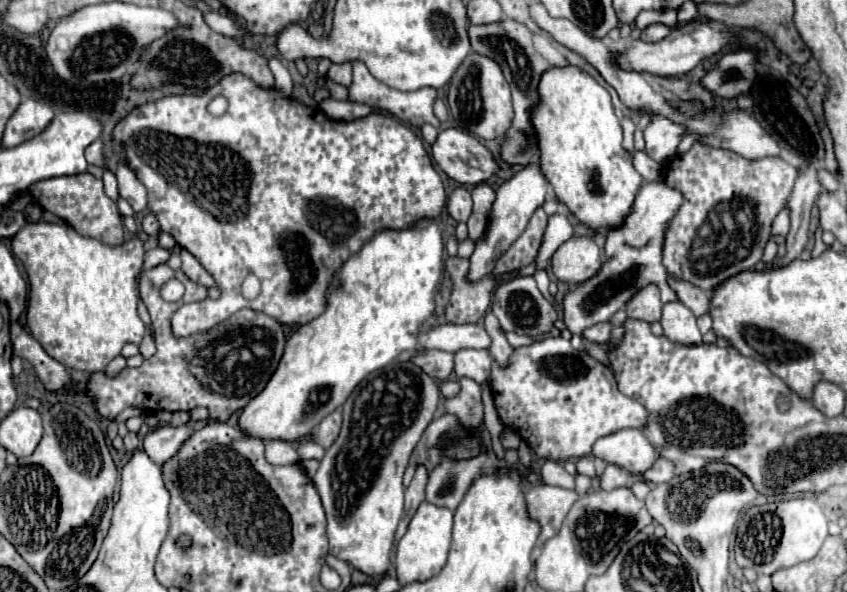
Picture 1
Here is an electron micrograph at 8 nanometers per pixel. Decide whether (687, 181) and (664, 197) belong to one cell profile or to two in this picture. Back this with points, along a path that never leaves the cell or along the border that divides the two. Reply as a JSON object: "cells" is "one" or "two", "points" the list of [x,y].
{"cells":"two","points":[[663,175],[667,184],[673,188],[680,189],[684,196],[683,205],[679,208],[676,216],[672,217],[664,237],[662,261],[668,277]]}

